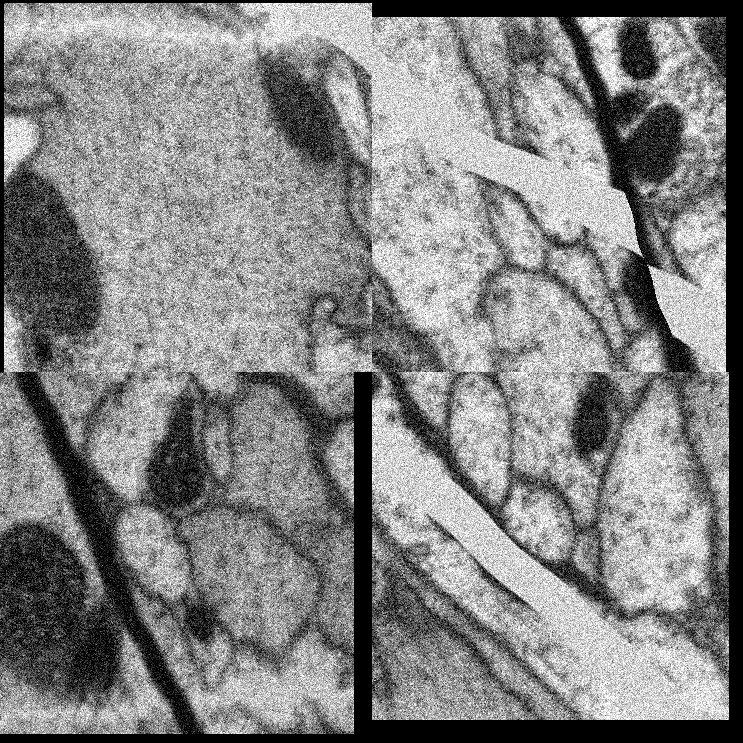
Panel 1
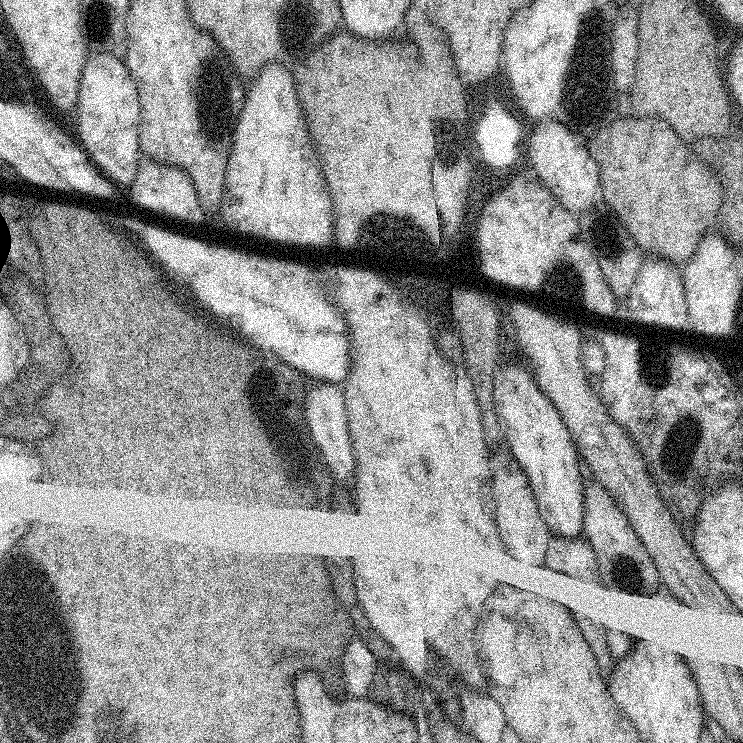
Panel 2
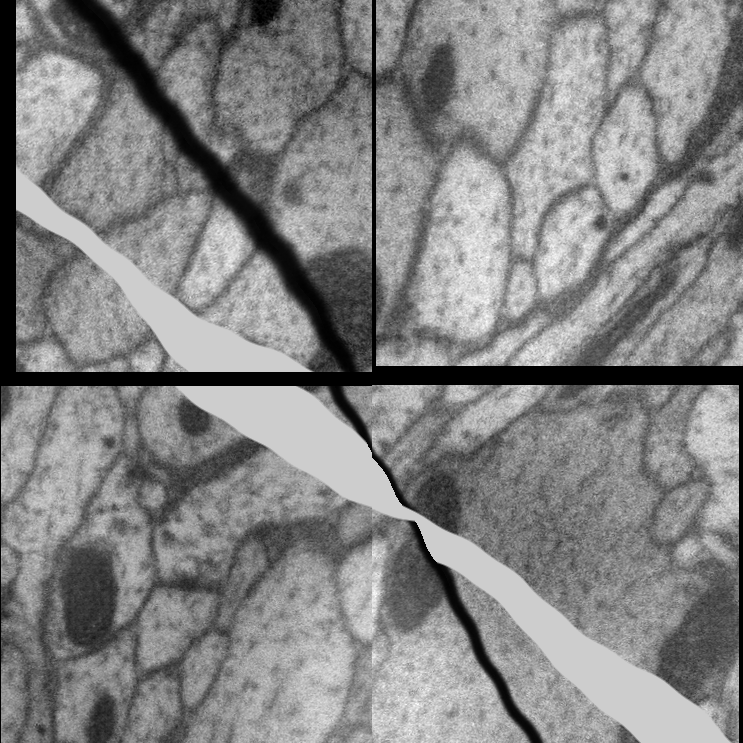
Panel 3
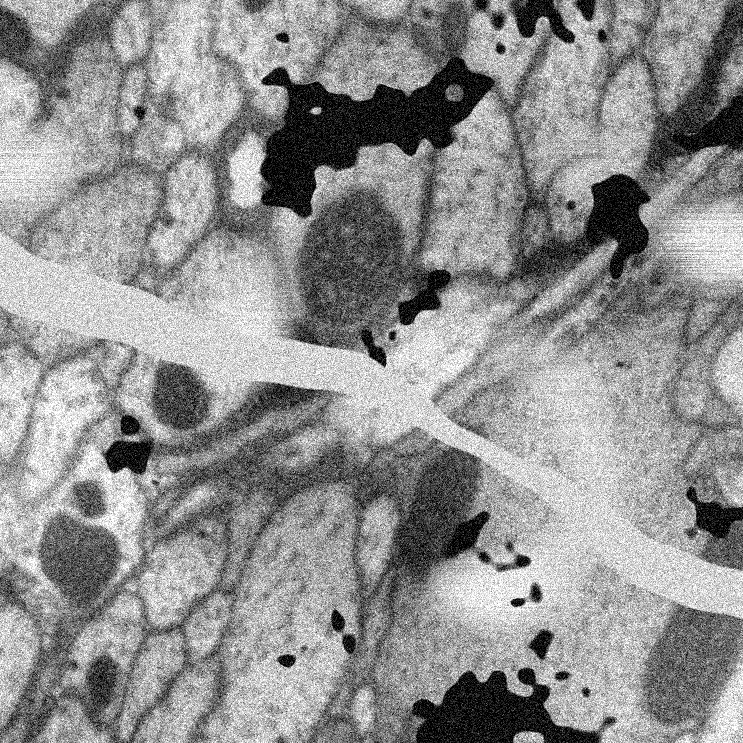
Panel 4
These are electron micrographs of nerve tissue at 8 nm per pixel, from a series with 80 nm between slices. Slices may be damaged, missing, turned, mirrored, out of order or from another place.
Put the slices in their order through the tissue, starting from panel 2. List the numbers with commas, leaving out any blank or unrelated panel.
2, 1, 4, 3

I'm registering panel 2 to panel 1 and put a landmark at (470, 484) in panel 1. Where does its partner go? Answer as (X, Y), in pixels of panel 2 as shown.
(104, 179)

